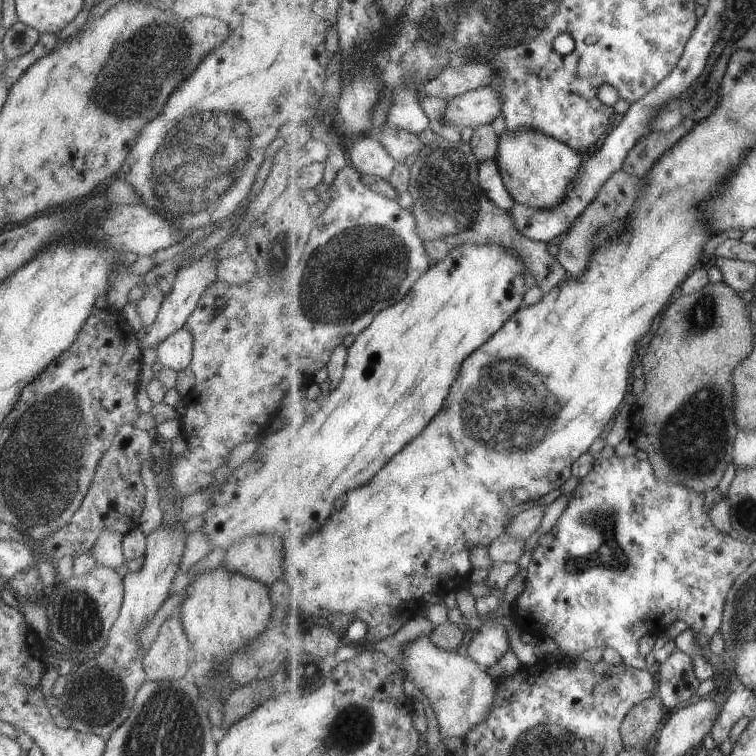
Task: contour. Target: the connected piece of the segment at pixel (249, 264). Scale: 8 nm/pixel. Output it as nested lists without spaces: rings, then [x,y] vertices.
[[[246,252],[222,258],[216,264],[216,280],[228,285],[240,285],[252,279],[255,274],[255,263]]]

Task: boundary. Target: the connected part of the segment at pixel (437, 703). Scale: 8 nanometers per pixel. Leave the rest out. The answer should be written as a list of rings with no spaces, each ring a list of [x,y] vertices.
[[[430,635],[405,643],[402,650],[402,666],[407,678],[425,694],[435,709],[443,738],[466,738],[476,724],[489,716],[496,699],[497,682],[469,654],[443,649],[433,642]]]

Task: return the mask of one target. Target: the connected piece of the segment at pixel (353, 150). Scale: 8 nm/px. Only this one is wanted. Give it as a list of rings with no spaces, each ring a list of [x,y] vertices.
[[[361,137],[349,149],[349,161],[364,177],[389,179],[398,162],[377,138]]]

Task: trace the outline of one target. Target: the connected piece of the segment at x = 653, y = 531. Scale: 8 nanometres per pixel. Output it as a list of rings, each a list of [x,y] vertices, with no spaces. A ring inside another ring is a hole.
[[[614,454],[608,459],[597,461],[593,470],[579,481],[577,488],[570,493],[568,498],[566,508],[552,529],[539,538],[527,567],[528,577],[525,592],[514,604],[513,618],[522,632],[531,633],[539,639],[551,638],[563,652],[583,652],[583,650],[598,646],[601,650],[613,648],[619,652],[627,664],[640,655],[637,642],[641,640],[641,636],[662,633],[669,627],[673,619],[683,620],[696,633],[703,633],[709,638],[713,638],[713,634],[721,628],[726,600],[733,583],[755,561],[751,542],[733,539],[714,527],[710,512],[706,511],[706,493],[691,490],[679,483],[668,483],[657,479],[654,466],[649,460],[638,460],[635,455],[622,457]]]

